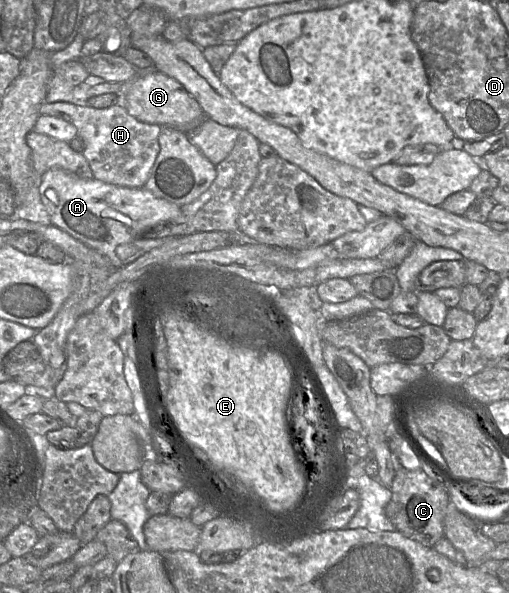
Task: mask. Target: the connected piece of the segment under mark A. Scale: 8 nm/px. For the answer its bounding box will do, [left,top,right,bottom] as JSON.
[40,168,181,268]

